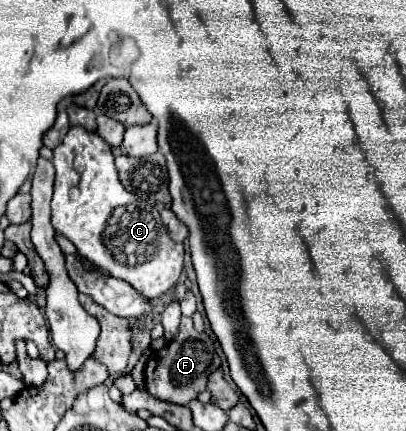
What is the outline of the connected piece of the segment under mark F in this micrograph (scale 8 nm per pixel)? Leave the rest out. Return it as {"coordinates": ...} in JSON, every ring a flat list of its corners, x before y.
{"coordinates":[[182,317,178,337,170,341,166,347,162,347,160,351,152,351,146,361,146,369,144,369,146,391,160,401,188,405,202,391,206,391,208,373,212,373,212,369,216,371,218,367,220,367,220,357,216,355,210,337,206,333,198,333,190,317]]}

